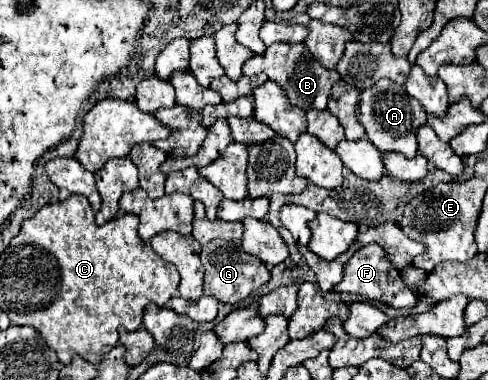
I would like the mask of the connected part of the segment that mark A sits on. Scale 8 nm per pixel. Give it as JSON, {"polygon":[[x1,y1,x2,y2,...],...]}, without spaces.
{"polygon":[[378,80,374,86,366,88,362,92,360,104,358,104,358,118,366,128,366,138,382,152,400,152,408,158,414,158,418,152,416,144,416,130,426,124,426,112,412,98,404,86,392,82,392,80]]}

